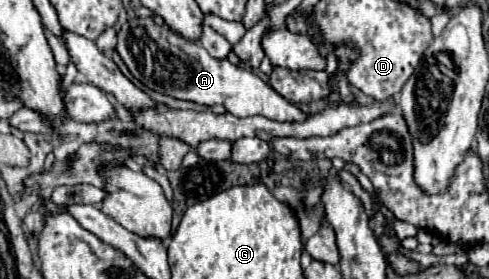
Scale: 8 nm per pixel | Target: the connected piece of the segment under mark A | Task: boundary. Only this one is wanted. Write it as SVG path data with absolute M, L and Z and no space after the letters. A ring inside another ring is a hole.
M132 17L122 23L118 31L118 55L144 87L176 97L194 101L200 105L224 105L228 113L236 117L250 117L250 115L264 115L274 121L304 121L306 113L278 95L270 85L266 85L258 75L234 67L228 59L218 61L208 55L208 51L196 41L186 41L184 37L176 35L166 25L156 25L150 17L138 19Z

